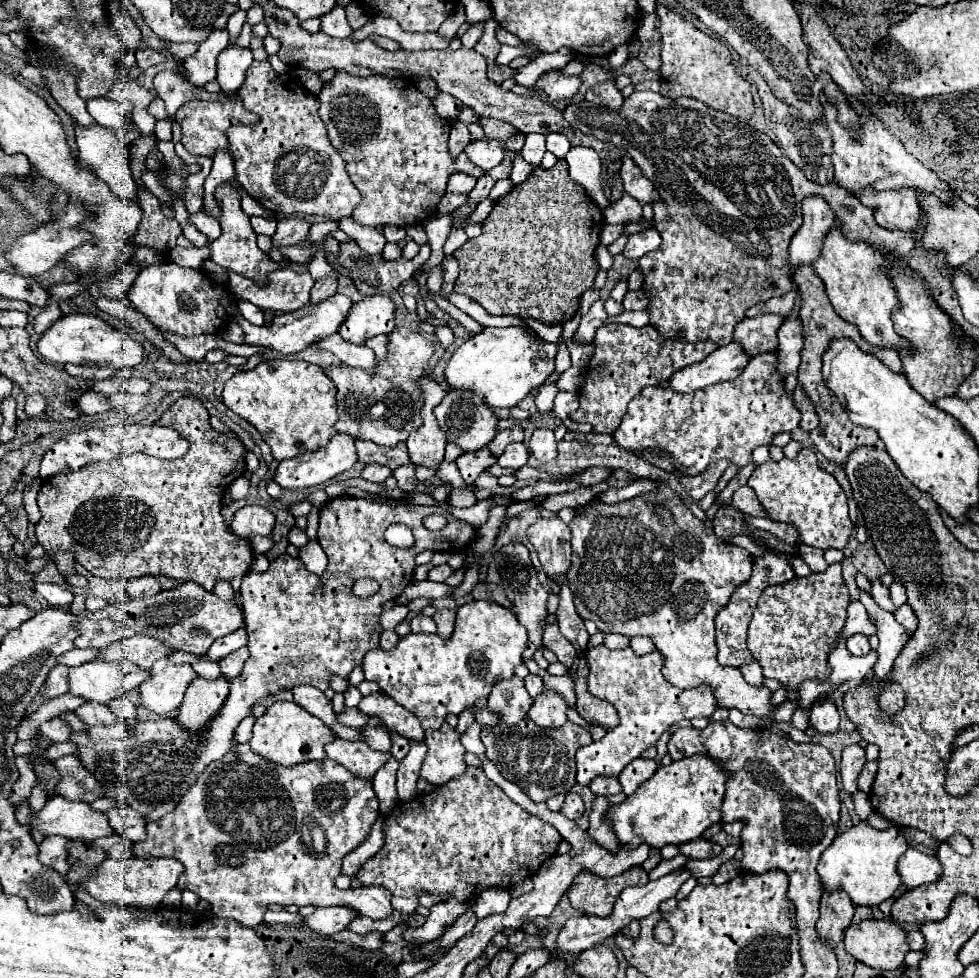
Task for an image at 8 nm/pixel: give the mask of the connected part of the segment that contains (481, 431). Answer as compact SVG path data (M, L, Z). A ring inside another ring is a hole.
M470 390L446 392L444 400L434 408L434 416L436 416L440 428L444 430L448 442L458 444L464 452L476 452L480 448L484 448L496 436L498 416L492 412L492 408L486 406L486 402L480 394L474 394Z

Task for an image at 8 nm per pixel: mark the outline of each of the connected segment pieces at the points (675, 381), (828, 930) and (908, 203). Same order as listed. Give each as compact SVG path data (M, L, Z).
M730 342L728 346L720 346L716 352L712 352L704 362L678 370L670 378L670 388L676 392L694 392L710 384L734 380L738 374L742 374L748 362L750 356L744 352L744 348L738 342Z
M844 890L824 892L820 900L820 918L816 922L816 930L820 938L832 946L844 940L844 930L852 924L854 904L844 894Z
M872 186L864 188L860 200L864 206L874 210L874 220L886 230L916 230L920 220L920 206L914 188L882 190L876 192Z

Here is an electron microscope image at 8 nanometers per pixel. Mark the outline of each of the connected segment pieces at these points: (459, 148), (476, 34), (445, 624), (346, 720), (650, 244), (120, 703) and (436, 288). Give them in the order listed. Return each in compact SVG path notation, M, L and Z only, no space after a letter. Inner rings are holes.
M456 122L449 135L449 152L457 156L464 151L464 148L471 142L470 133L465 124Z
M478 22L478 24L472 24L464 34L462 34L462 46L466 46L466 48L474 48L474 42L476 40L480 40L480 34L482 34L482 26L484 26L484 22Z
M438 610L434 614L434 620L436 620L436 634L440 638L450 638L452 636L452 630L454 630L454 618L456 618L456 612L452 610Z
M346 708L346 712L338 714L338 722L342 722L344 726L350 726L350 728L364 728L368 724L370 716L360 712L358 708Z
M648 228L648 230L644 230L644 232L632 234L622 254L628 256L628 258L640 258L640 256L656 250L660 244L662 244L660 232L658 232L656 228Z
M120 696L120 698L114 698L110 704L110 710L124 722L136 722L136 706L132 706L130 698L128 696Z
M436 266L434 268L434 272L428 276L428 290L432 292L432 294L436 294L436 296L444 296L442 292L440 292L440 288L442 288L442 270L440 270L440 266Z

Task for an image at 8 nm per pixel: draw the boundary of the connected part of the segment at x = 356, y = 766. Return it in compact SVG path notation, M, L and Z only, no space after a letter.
M338 738L336 742L330 742L326 746L326 756L336 760L338 764L346 766L348 770L354 770L360 776L372 778L378 768L382 768L388 758L392 756L390 752L376 752L364 742L350 742Z

